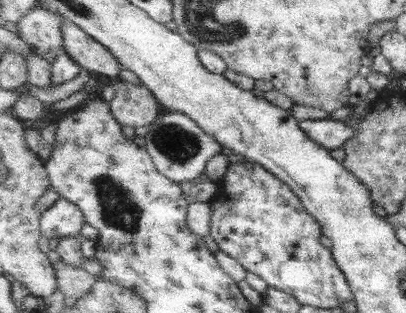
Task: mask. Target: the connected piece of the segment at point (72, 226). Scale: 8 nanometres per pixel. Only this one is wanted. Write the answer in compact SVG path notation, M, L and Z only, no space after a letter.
M61 197L42 213L40 223L43 237L58 239L68 236L80 237L86 218L76 204Z

